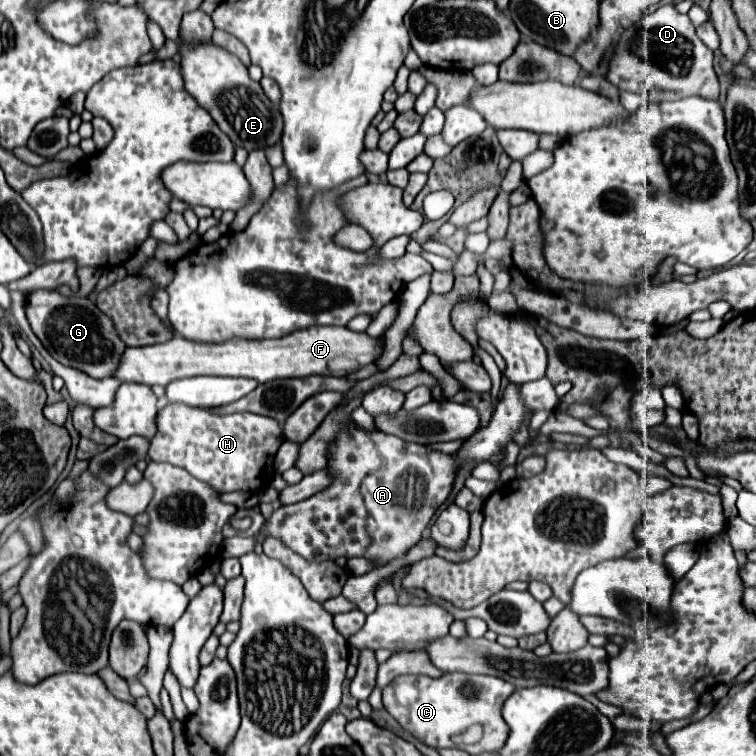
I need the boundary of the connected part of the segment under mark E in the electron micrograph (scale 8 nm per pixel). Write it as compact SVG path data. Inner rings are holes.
M180 40L180 72L184 78L186 92L210 112L220 130L246 150L266 148L280 142L282 136L282 114L264 94L262 86L248 76L246 66L236 56L230 56L224 48L210 44L182 44ZM244 86L244 88L242 88Z

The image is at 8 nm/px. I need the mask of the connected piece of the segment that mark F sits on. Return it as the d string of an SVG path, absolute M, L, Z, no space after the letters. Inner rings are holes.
M310 326L306 330L296 330L288 336L274 338L274 340L228 340L222 344L200 344L186 340L182 336L174 336L174 340L168 340L166 344L152 344L152 346L138 346L138 348L126 348L122 354L122 364L118 364L118 372L114 372L114 378L122 382L138 382L146 386L166 386L170 380L180 378L192 378L192 376L242 376L242 378L254 378L258 382L270 382L276 378L306 378L312 374L320 376L348 376L350 372L364 368L378 360L384 352L384 340L372 338L366 332L354 332L344 326Z

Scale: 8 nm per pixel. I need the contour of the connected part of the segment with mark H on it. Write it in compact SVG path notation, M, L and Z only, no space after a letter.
M168 404L158 412L158 432L150 444L150 460L170 462L218 492L258 492L274 478L274 456L282 444L282 424L250 412L216 416L202 408Z

